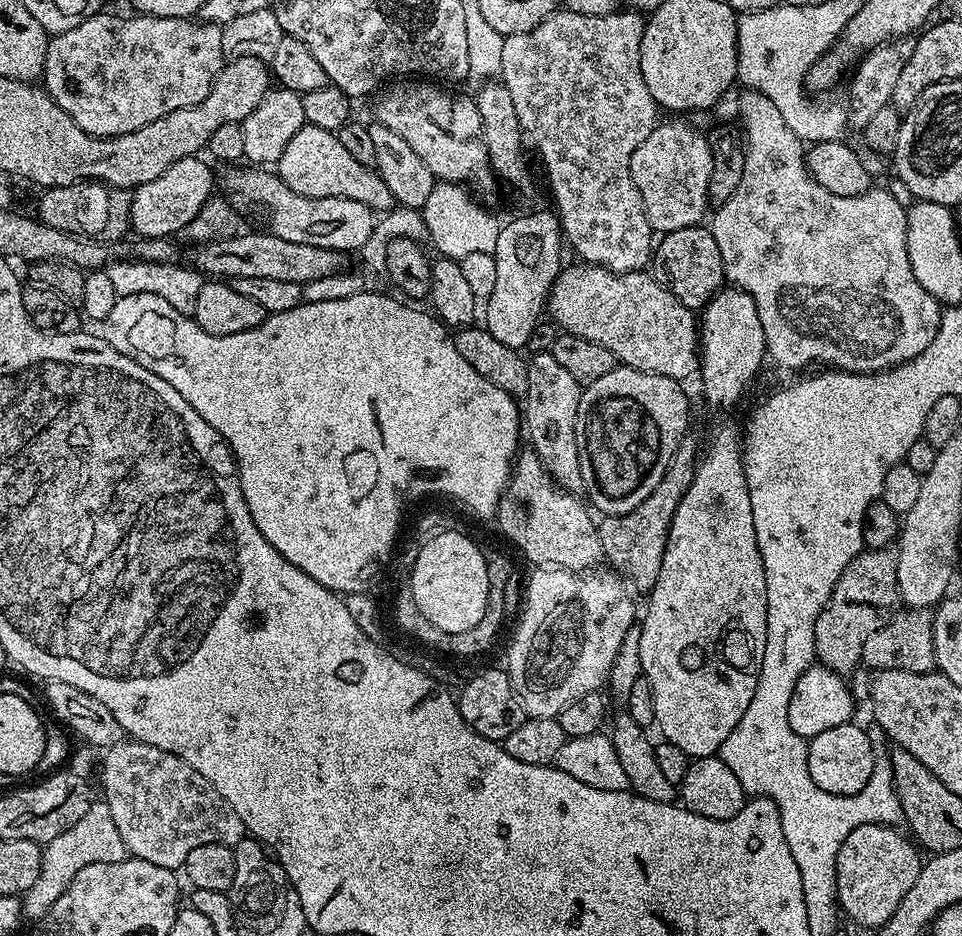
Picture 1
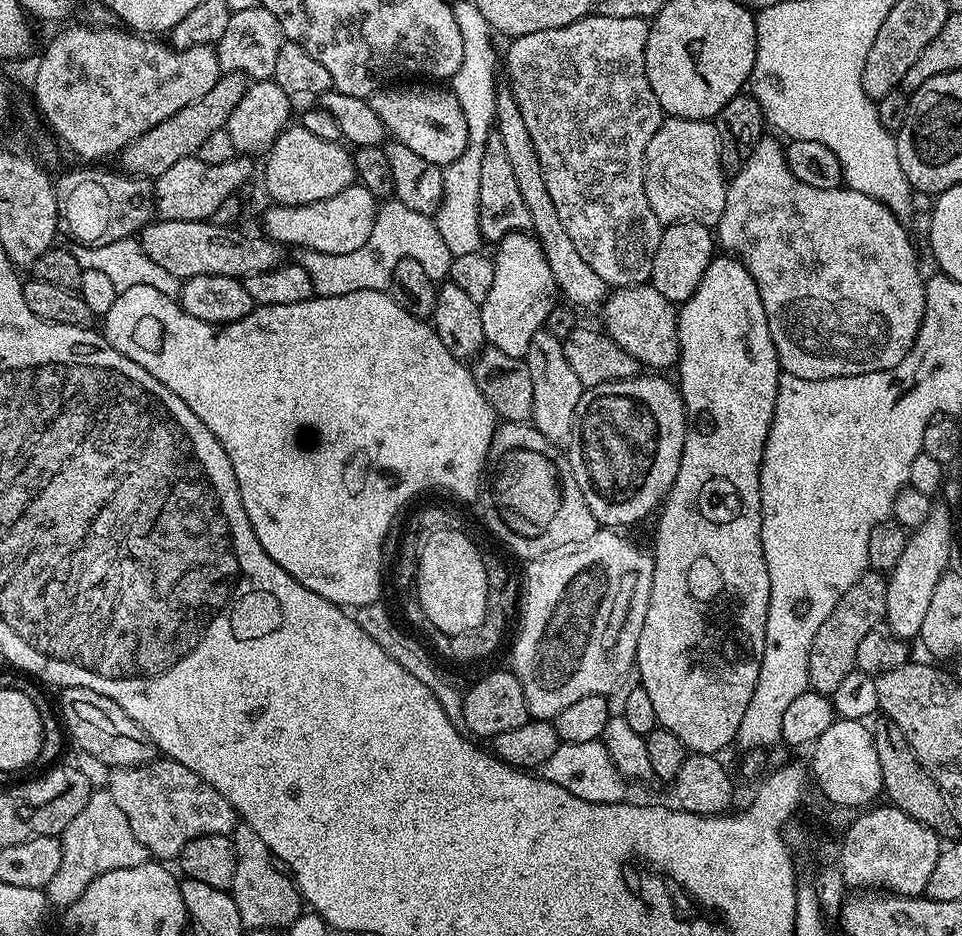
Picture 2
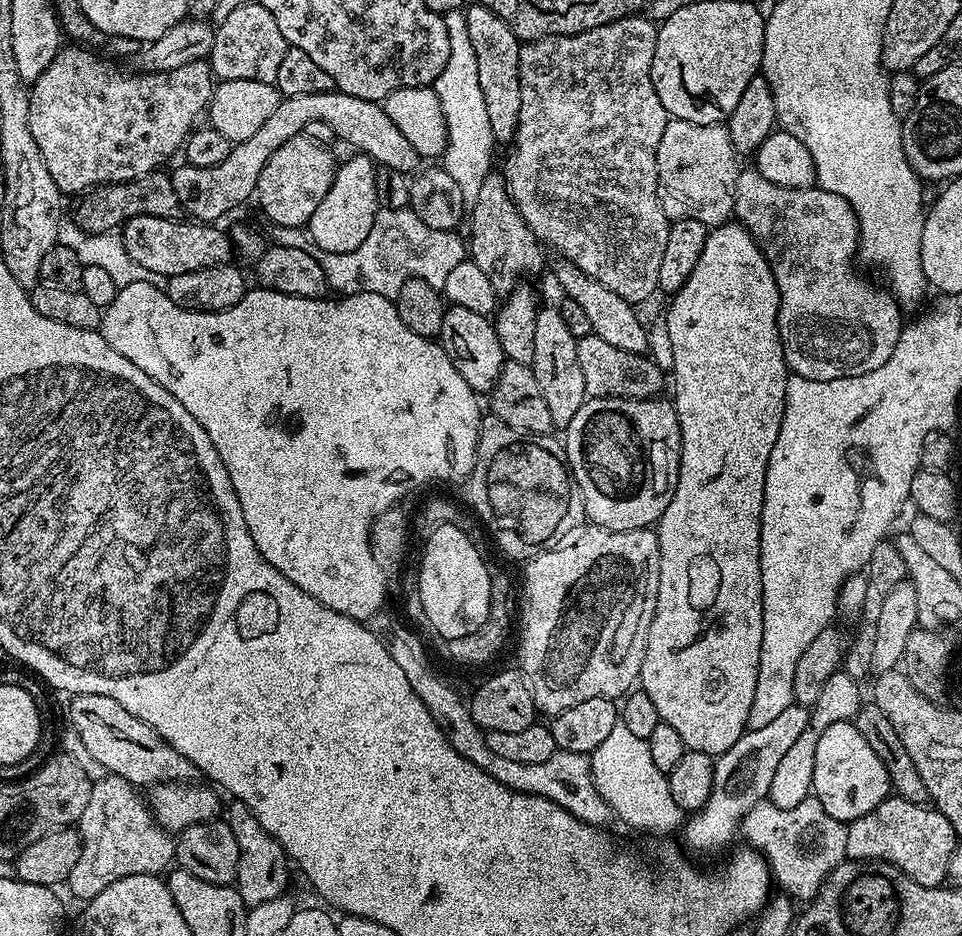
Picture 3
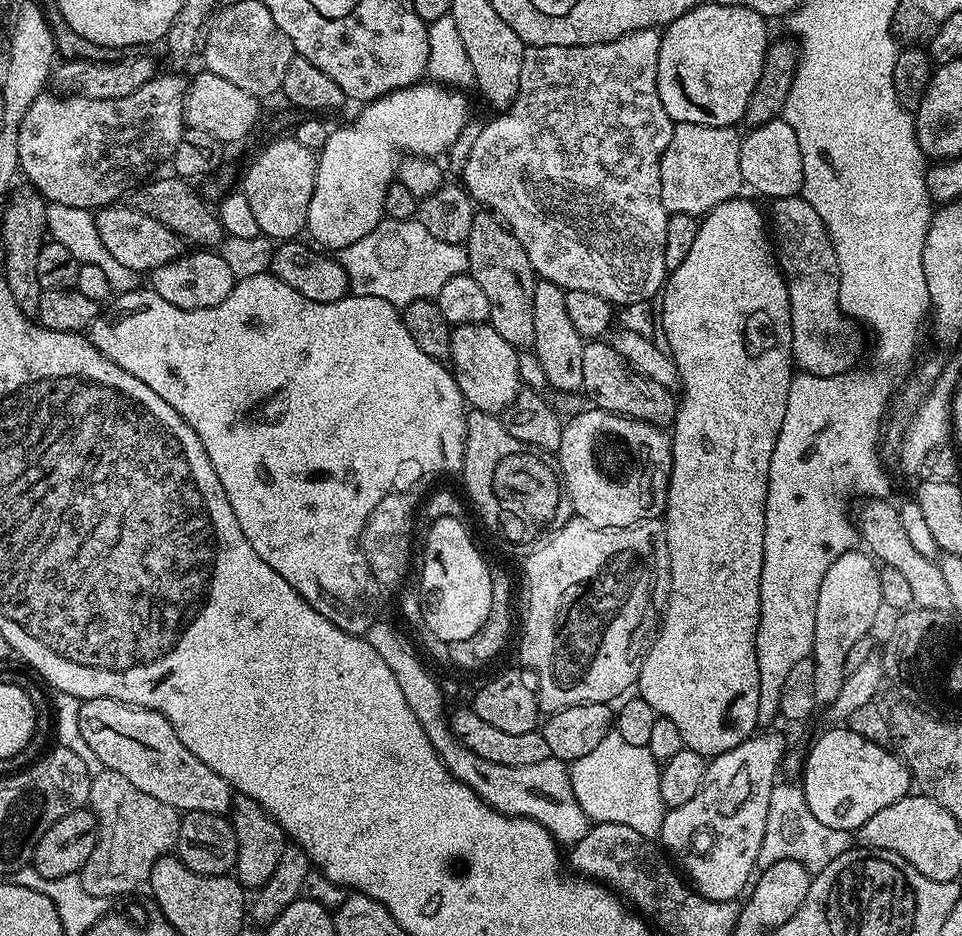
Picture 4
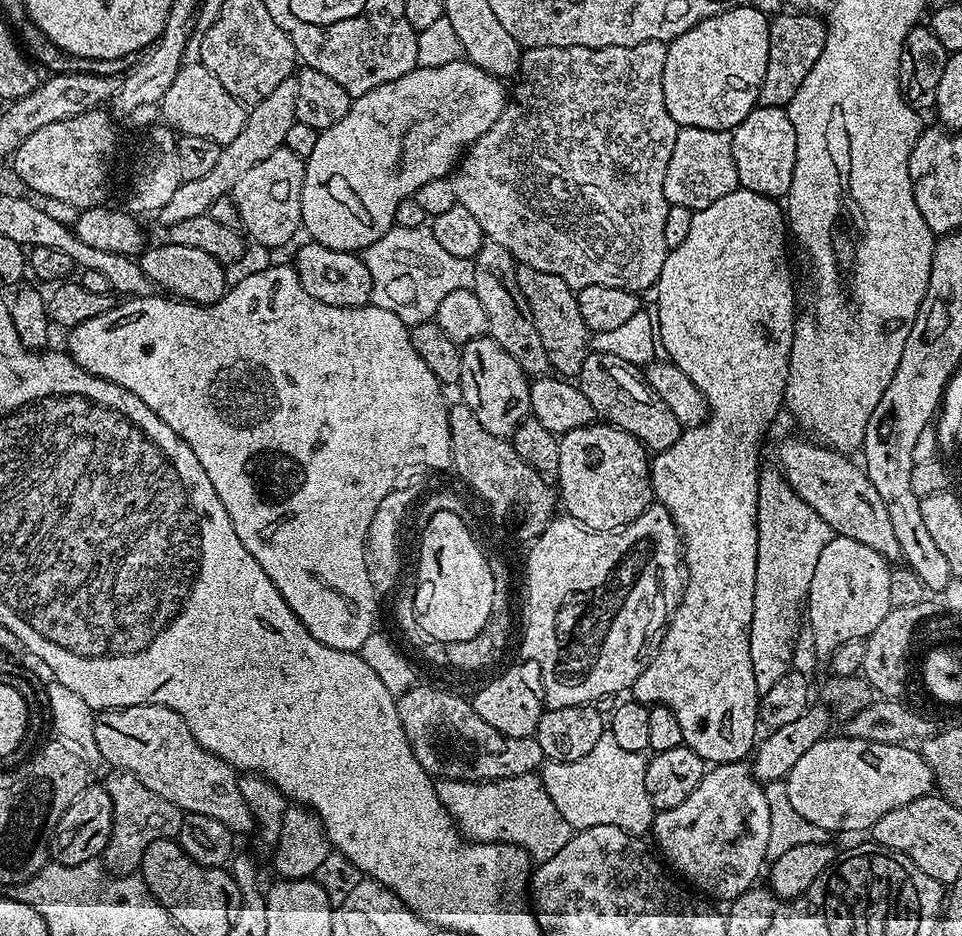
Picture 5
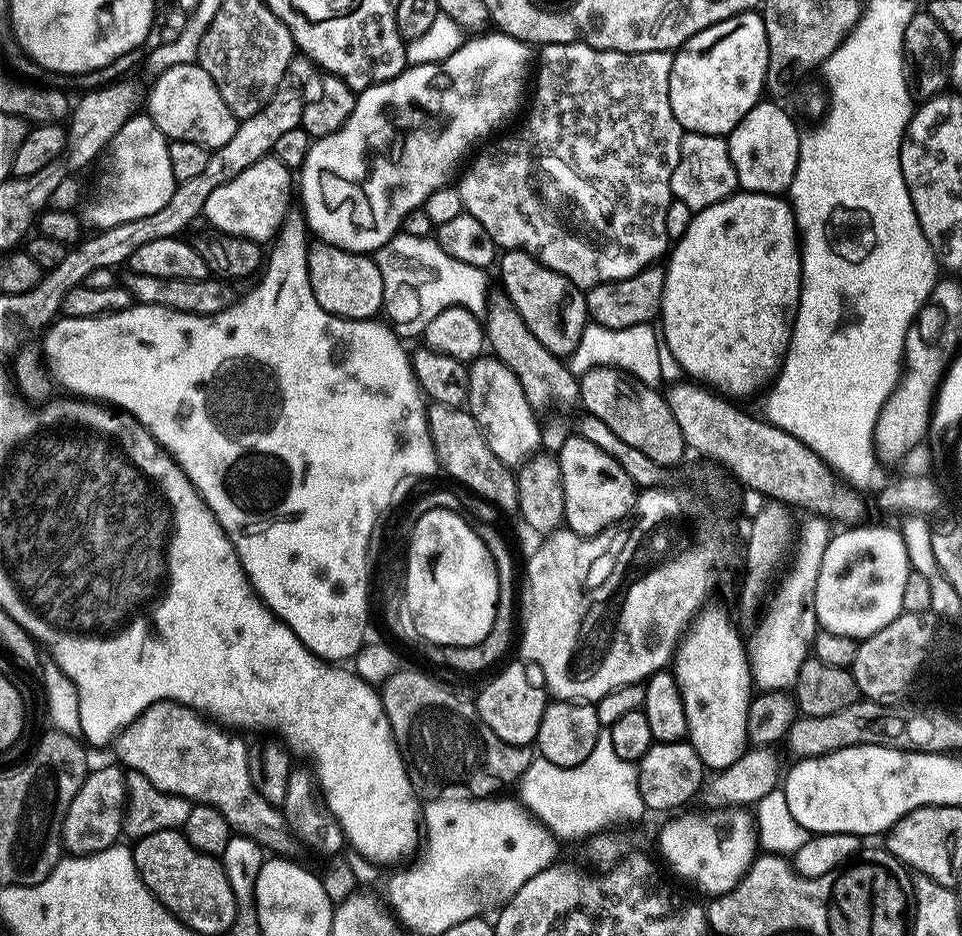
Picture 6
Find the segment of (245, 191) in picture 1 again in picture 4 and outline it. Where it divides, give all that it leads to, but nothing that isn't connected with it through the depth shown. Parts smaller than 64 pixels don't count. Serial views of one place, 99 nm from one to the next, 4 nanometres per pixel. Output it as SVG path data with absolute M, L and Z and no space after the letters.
M440 82L411 84L408 88L399 88L365 103L361 107L364 109L353 118L352 124L333 127L316 161L316 181L308 207L307 235L312 235L311 239L324 250L339 250L358 242L358 238L366 238L366 234L370 234L370 230L374 230L374 226L385 219L386 190L397 175L397 157L407 154L440 158L443 152L445 155L451 149L462 130L468 127L468 100L464 96L467 95L463 91L453 90Z

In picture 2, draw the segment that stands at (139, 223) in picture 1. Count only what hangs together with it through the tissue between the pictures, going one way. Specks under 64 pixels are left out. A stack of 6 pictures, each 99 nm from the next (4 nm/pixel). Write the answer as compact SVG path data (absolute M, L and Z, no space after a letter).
M187 156L182 158L182 162L174 162L166 174L155 177L154 195L156 197L155 215L162 220L207 220L211 221L215 211L222 206L226 198L237 195L238 190L248 180L248 175L252 172L252 164L248 158L237 158L230 162L221 164L211 164L202 162L196 156Z

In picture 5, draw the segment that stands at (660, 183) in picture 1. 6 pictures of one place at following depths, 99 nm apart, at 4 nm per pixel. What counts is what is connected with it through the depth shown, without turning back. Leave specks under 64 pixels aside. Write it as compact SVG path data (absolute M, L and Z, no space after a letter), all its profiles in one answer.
M680 128L676 133L674 154L666 166L664 193L669 204L686 206L693 210L710 206L718 198L726 198L740 187L738 170L734 166L731 131L719 132L705 128Z

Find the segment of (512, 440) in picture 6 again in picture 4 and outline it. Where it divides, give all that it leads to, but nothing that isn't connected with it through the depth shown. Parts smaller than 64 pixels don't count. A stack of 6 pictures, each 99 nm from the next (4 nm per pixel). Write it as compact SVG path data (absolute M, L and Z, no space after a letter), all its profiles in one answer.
M457 324L450 334L450 368L460 393L475 411L503 414L522 387L518 374L518 352L491 324Z

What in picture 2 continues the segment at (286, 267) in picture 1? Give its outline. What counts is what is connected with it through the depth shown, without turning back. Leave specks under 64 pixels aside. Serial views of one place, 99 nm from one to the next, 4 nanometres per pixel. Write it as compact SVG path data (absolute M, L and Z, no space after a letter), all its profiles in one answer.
M153 219L151 224L141 228L138 239L146 258L157 266L163 266L181 282L195 276L235 276L243 278L250 274L262 274L285 263L285 245L268 239L263 234L247 236L235 227L224 227L207 220L162 220Z

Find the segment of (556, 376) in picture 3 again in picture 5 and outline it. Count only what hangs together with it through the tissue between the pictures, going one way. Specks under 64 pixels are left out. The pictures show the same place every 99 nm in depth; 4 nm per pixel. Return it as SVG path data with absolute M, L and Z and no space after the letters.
M517 263L516 273L518 290L522 290L530 306L534 327L542 338L542 346L546 346L546 358L551 371L564 378L579 377L582 362L590 351L590 333L578 311L576 292L566 282L562 282L558 274L546 274L546 270L534 270L534 266Z

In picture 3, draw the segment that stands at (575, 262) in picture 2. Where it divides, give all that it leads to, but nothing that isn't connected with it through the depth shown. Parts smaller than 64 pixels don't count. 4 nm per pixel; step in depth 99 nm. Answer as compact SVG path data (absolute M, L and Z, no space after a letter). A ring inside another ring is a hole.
M479 2L467 5L464 12L466 30L470 34L470 42L474 45L474 58L478 61L478 82L482 85L482 99L486 101L486 114L490 121L490 130L494 134L496 144L511 145L516 139L518 130L518 114L522 110L522 86L520 85L520 45L522 43L486 6ZM560 258L557 261L552 272L556 275L561 290L564 291L563 295L569 300L578 302L578 306L586 314L586 319L592 327L591 335L610 342L610 346L618 346L618 350L647 353L649 351L648 332L644 329L639 314L632 309L635 307L606 286L602 286L597 280L590 278L582 270L578 270L578 266L574 266L569 260Z

